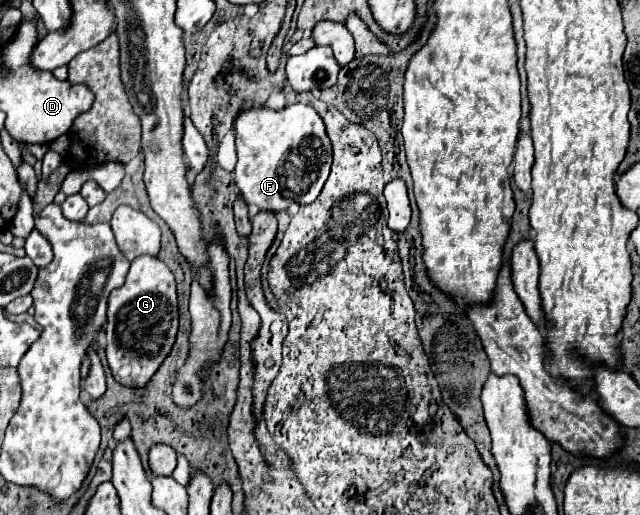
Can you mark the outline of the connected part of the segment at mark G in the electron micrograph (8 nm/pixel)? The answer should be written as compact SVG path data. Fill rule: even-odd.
M138 256L126 276L122 288L112 290L108 298L106 320L106 356L116 382L124 386L144 386L154 370L168 356L178 330L176 284L170 268L156 256Z

